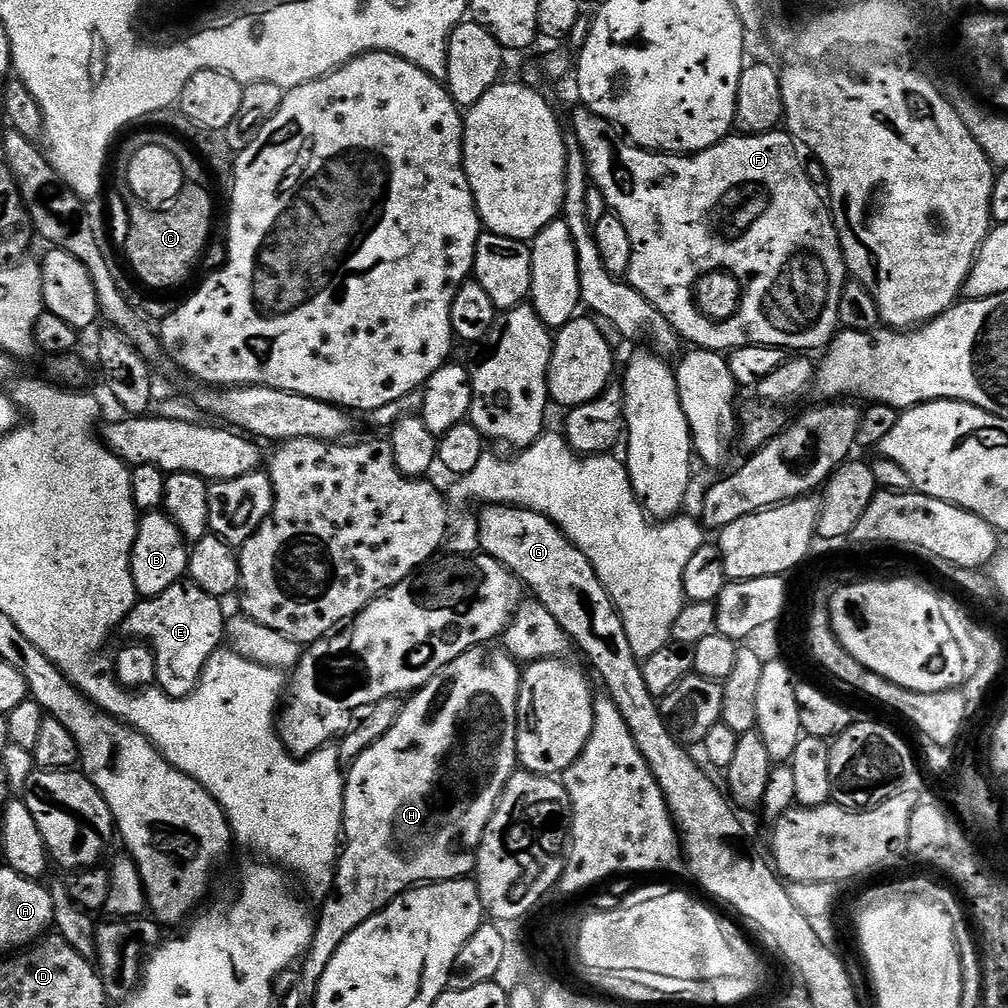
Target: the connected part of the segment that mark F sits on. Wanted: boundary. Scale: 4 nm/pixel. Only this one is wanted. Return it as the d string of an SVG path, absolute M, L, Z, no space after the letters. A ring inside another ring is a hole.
M580 106L577 107L577 112L572 116L572 128L570 128L571 133L575 135L582 150L584 151L584 157L588 163L588 179L598 190L602 190L602 194L606 198L609 209L619 218L622 222L622 226L626 226L626 234L630 234L630 266L628 267L628 274L626 277L627 283L632 285L634 290L638 290L638 294L642 294L642 298L646 298L646 302L650 302L658 310L658 314L662 314L662 318L666 318L666 322L670 322L670 326L673 330L680 335L681 341L685 345L691 346L692 348L705 348L711 352L719 352L721 354L731 354L735 348L741 348L742 346L750 346L751 344L761 344L762 346L770 346L771 348L783 348L785 350L812 350L808 348L820 348L823 349L825 346L832 343L832 337L836 335L838 331L838 325L840 319L838 318L838 298L842 298L842 290L846 283L846 265L844 262L844 252L840 249L840 236L836 232L836 221L832 218L832 213L830 211L829 205L826 203L825 197L822 195L820 197L820 192L818 189L812 185L812 180L808 177L808 172L806 169L800 165L800 156L796 153L796 148L798 149L797 141L793 140L791 135L787 131L777 130L775 132L767 132L766 134L758 134L757 136L745 136L743 134L732 134L727 138L720 140L714 146L710 146L706 150L701 152L693 152L691 154L673 154L671 152L657 152L655 150L649 150L646 148L641 148L631 142L626 142L626 137L617 128L616 125L610 123L606 118L601 116L595 116L590 109ZM711 272L728 272L734 278L736 278L742 288L743 292L741 294L740 308L737 310L732 317L728 320L712 320L710 317L705 316L702 309L699 308L696 303L696 297L694 295L694 289L698 280L700 280L704 275L708 275Z

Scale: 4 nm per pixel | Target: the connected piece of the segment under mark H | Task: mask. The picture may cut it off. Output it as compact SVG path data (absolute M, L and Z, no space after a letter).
M481 646L466 650L461 656L454 658L454 662L450 662L442 671L434 674L434 678L430 678L430 682L426 682L419 692L411 693L402 714L398 714L398 722L394 722L394 726L390 726L390 730L386 730L386 734L382 734L382 738L378 738L378 742L374 742L374 746L370 746L365 752L358 754L356 760L351 761L349 768L352 769L347 769L344 781L344 826L342 847L335 866L336 879L330 895L323 901L324 909L316 916L316 933L310 942L307 954L302 957L304 969L300 972L300 980L304 983L304 992L308 998L315 997L318 982L322 978L322 974L326 974L326 966L330 966L330 958L334 958L338 946L342 946L344 939L355 928L362 926L362 922L366 922L376 912L381 912L391 900L401 896L409 888L423 886L429 882L468 878L475 873L476 851L480 848L486 826L496 812L496 803L500 801L500 795L504 792L508 779L518 768L516 703L520 697L521 675L521 665L513 660L503 647Z

